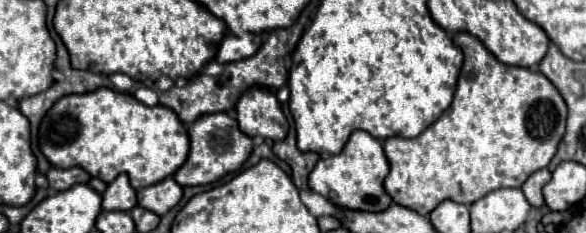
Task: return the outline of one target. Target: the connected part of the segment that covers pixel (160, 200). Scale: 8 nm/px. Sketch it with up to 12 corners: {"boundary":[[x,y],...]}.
{"boundary":[[167,177],[137,191],[137,205],[165,215],[183,189]]}

